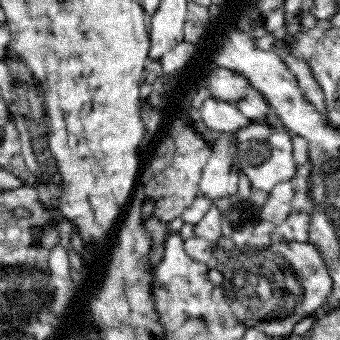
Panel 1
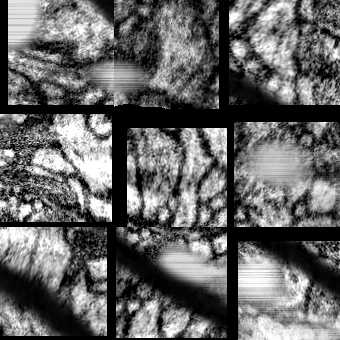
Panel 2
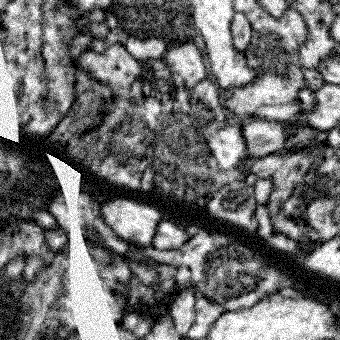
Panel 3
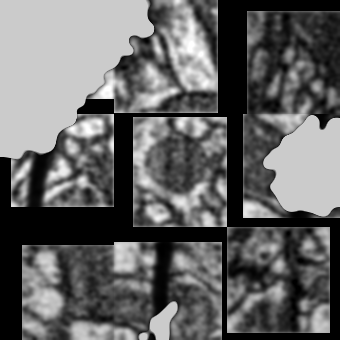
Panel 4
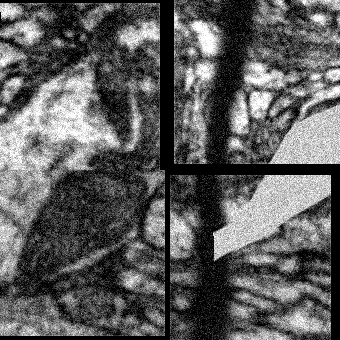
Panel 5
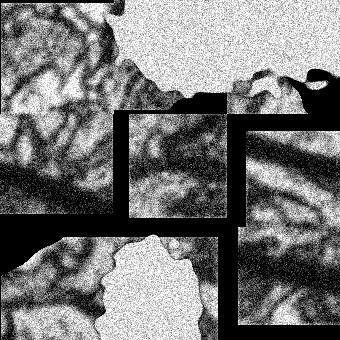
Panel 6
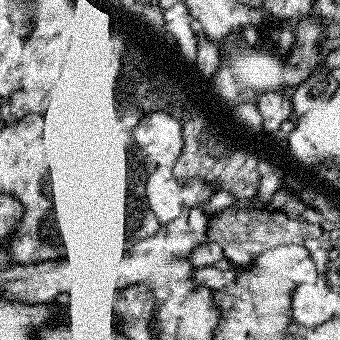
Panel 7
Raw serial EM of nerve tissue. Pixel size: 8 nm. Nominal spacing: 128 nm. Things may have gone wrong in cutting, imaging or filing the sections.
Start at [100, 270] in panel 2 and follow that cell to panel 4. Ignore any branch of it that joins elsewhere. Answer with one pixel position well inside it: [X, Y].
[46, 260]

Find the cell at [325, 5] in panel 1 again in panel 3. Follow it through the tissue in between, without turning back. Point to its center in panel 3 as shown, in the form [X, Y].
[335, 73]

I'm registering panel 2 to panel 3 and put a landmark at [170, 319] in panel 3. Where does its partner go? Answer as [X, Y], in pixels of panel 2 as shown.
[274, 197]

